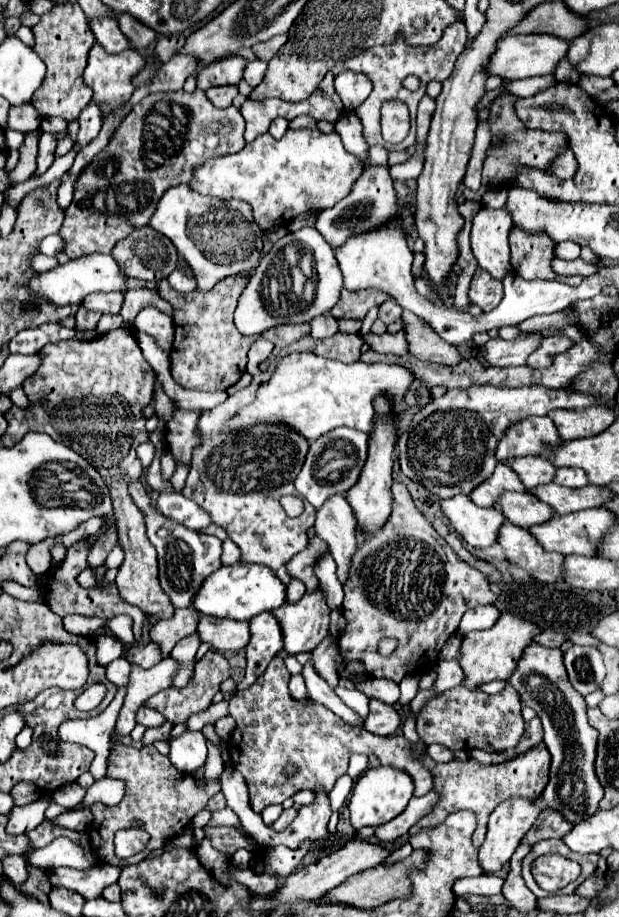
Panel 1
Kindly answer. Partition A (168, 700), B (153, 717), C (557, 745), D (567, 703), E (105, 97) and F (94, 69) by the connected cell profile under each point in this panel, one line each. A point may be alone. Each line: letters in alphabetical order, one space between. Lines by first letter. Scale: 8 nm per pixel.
A
B
C D
E F

